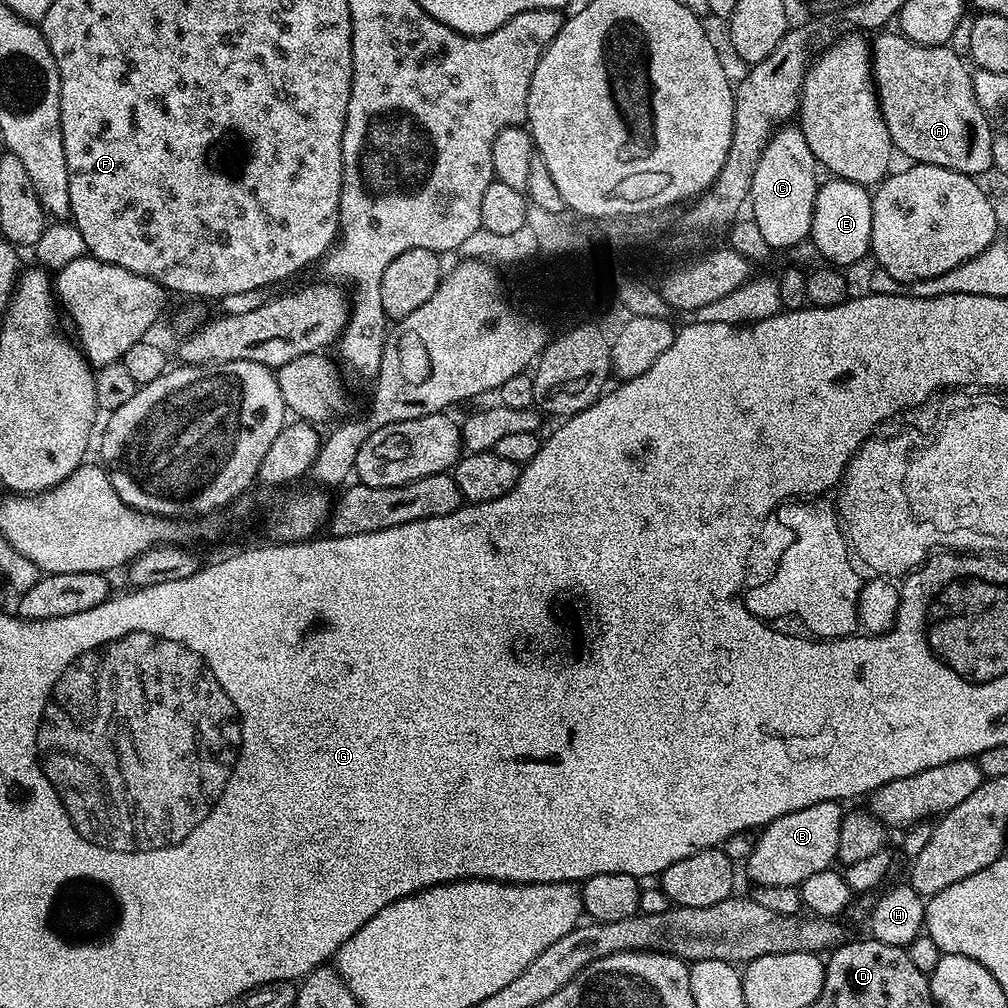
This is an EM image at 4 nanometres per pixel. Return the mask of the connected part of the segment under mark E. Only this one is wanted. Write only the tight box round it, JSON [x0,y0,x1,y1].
[810,178,872,266]

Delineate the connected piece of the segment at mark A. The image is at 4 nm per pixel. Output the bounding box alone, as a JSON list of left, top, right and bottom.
[870,30,994,178]

